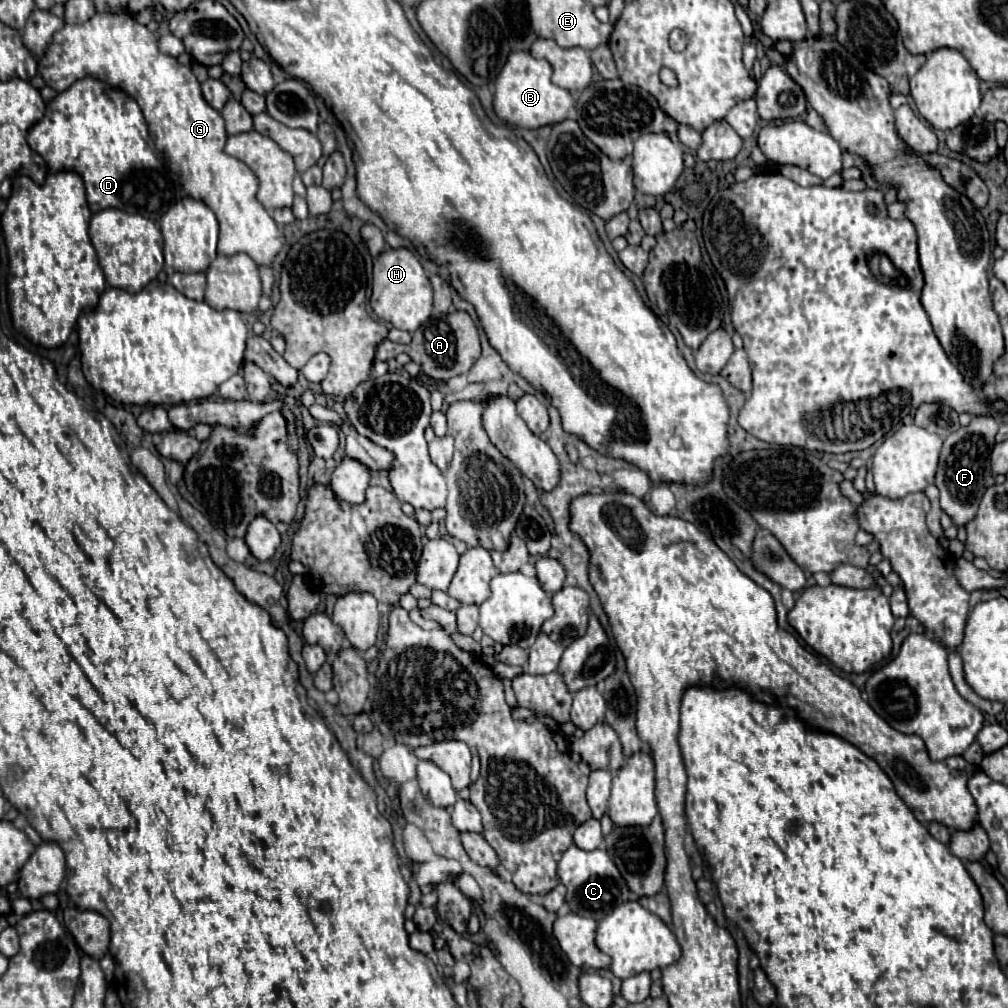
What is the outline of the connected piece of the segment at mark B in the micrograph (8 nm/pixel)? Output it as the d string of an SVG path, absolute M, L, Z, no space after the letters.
M525 51L511 53L499 79L495 81L495 113L509 125L539 129L543 125L561 123L567 117L567 111L573 107L573 97L567 89L557 87L551 81L553 69L547 61L535 59Z

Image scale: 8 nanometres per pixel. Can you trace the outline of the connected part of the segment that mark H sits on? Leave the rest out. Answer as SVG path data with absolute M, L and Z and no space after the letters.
M409 249L383 251L373 265L371 307L377 317L403 331L417 331L431 315L431 283Z

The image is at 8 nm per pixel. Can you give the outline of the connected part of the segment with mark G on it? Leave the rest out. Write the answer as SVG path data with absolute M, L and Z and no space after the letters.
M127 11L117 15L95 13L87 23L65 25L55 33L47 53L39 59L39 73L57 93L83 77L93 77L131 95L145 115L155 147L179 177L187 195L215 211L219 221L217 253L247 253L257 265L273 263L285 245L285 235L255 197L257 175L243 161L225 153L227 131L221 113L205 103L193 71L157 49L155 33L139 25Z

